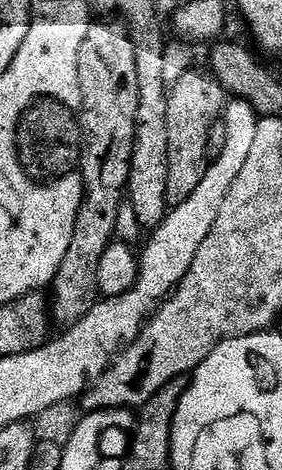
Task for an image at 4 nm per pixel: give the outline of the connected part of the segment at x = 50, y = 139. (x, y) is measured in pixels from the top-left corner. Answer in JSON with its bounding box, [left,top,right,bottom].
[16,98,80,182]

